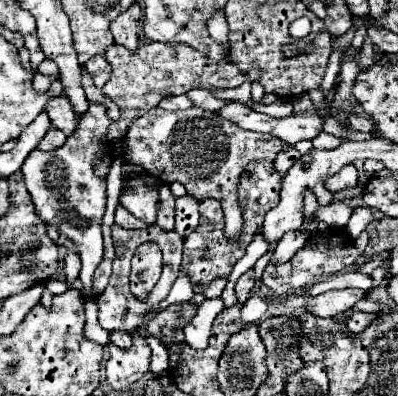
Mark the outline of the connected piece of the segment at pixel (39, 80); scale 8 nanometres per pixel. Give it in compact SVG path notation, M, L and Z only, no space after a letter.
M35 73L35 77L33 77L33 89L39 93L39 95L43 95L43 93L47 93L49 91L49 87L51 87L51 83L57 79L57 75L41 75L41 73Z

